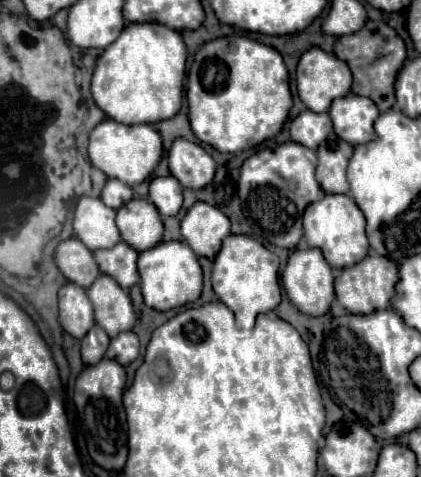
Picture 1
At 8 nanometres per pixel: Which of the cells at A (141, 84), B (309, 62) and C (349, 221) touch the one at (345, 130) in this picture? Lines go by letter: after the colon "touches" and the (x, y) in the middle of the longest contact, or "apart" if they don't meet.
A: apart
B: touches (336, 98)
C: apart

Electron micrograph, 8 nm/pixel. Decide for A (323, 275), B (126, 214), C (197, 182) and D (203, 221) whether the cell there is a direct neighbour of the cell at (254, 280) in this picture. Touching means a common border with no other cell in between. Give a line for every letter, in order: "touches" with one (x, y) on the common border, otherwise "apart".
A: touches (280, 279)
B: apart
C: apart
D: touches (221, 245)

